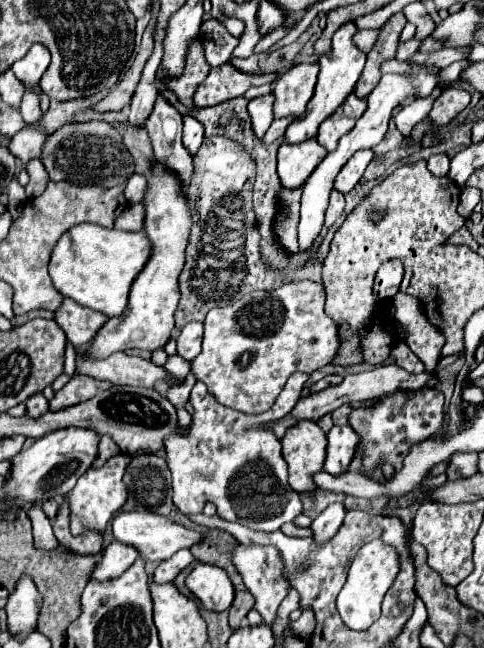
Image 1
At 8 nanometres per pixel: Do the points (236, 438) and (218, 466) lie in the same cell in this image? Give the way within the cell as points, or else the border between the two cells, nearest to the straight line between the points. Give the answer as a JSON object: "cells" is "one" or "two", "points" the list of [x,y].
{"cells":"one","points":[[231,462]]}

